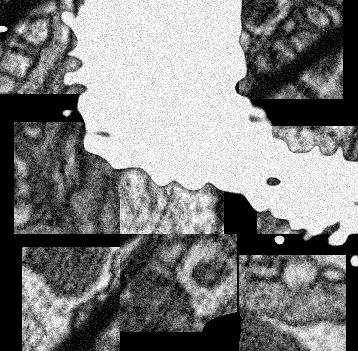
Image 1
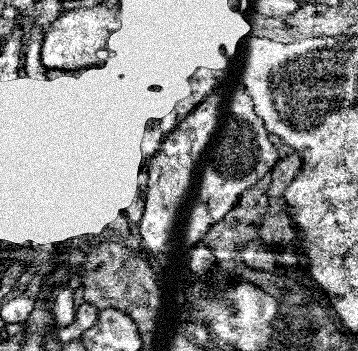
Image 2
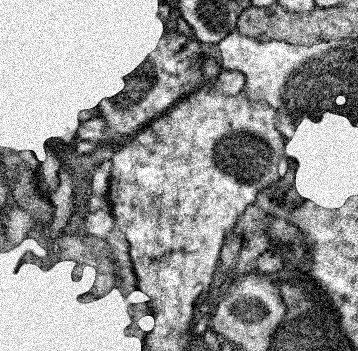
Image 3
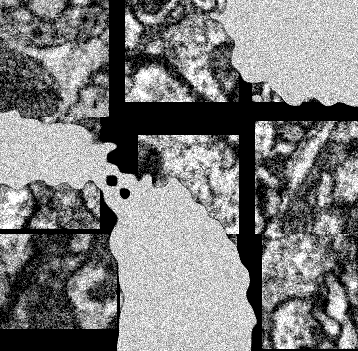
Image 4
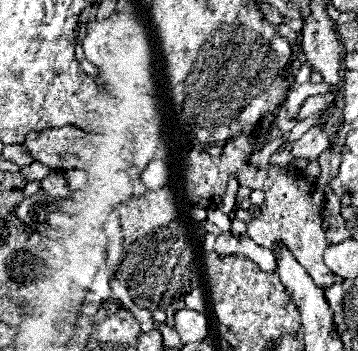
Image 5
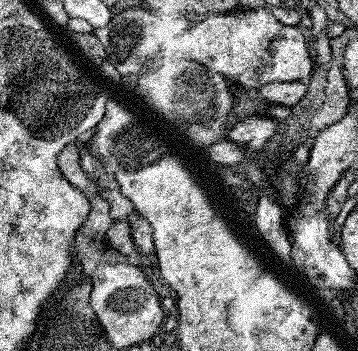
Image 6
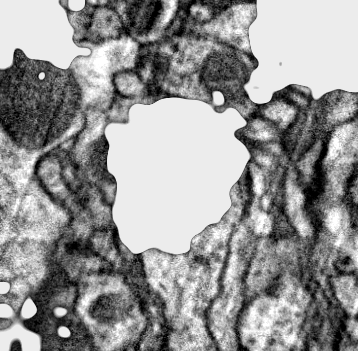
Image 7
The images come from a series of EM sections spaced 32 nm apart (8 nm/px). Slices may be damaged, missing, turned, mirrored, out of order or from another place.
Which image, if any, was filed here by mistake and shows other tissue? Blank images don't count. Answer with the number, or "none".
5

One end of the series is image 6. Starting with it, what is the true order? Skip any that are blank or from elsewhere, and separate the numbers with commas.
6, 7, 3, 1, 4, 2

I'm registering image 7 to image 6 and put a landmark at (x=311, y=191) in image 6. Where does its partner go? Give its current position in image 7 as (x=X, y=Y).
(x=331, y=179)

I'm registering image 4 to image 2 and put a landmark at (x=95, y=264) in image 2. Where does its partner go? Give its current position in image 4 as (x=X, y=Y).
(x=311, y=254)

